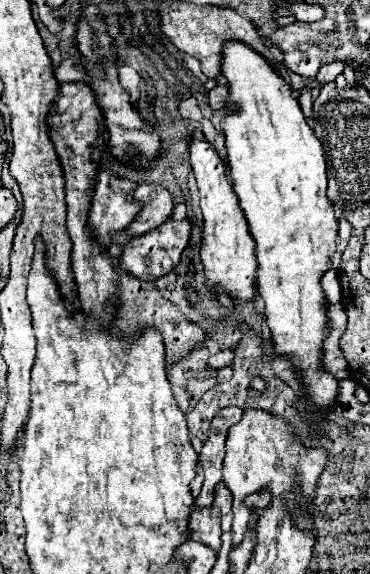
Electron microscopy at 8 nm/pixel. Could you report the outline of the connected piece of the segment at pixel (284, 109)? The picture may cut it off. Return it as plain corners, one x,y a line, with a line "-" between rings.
230,42
230,46
226,44
222,72
228,80
230,104
240,106
240,112
232,112
226,108
222,130
226,136
228,172
234,182
234,192
246,216
250,234
256,242
256,258
260,266
256,276
256,290
266,302
264,318
270,328
270,340
274,344
274,354
290,360
294,372
300,374
304,396
296,402
296,410
300,414
306,414
310,432
314,432
316,436
324,436
324,430
320,430
322,420
326,418
338,396
338,380
322,364
322,344
330,334
330,318
326,308
328,300
324,296
320,280
324,272
330,270
338,234
336,210
326,196
328,178
324,150
320,140
308,126
298,100
292,98
290,84
258,52
238,42

